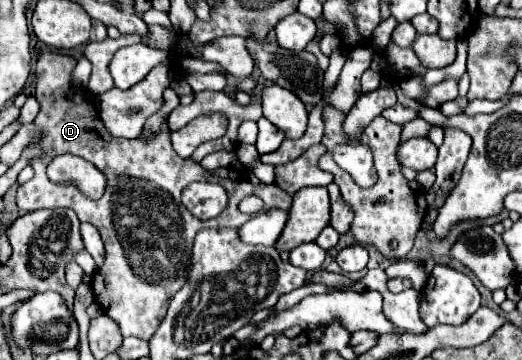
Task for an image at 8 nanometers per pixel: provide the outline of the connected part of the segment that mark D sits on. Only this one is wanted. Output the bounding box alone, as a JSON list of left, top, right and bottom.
[18,53,292,339]

